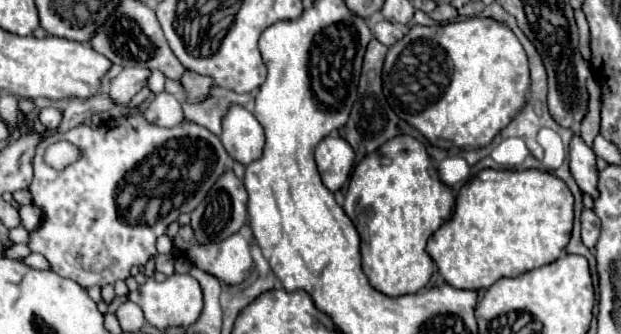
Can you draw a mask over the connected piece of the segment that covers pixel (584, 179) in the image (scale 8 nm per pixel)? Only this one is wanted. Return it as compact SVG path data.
M573 137L571 147L569 147L569 159L571 159L571 173L573 173L579 189L585 195L597 199L599 197L599 189L597 189L599 171L595 165L593 149L589 149L581 137Z

